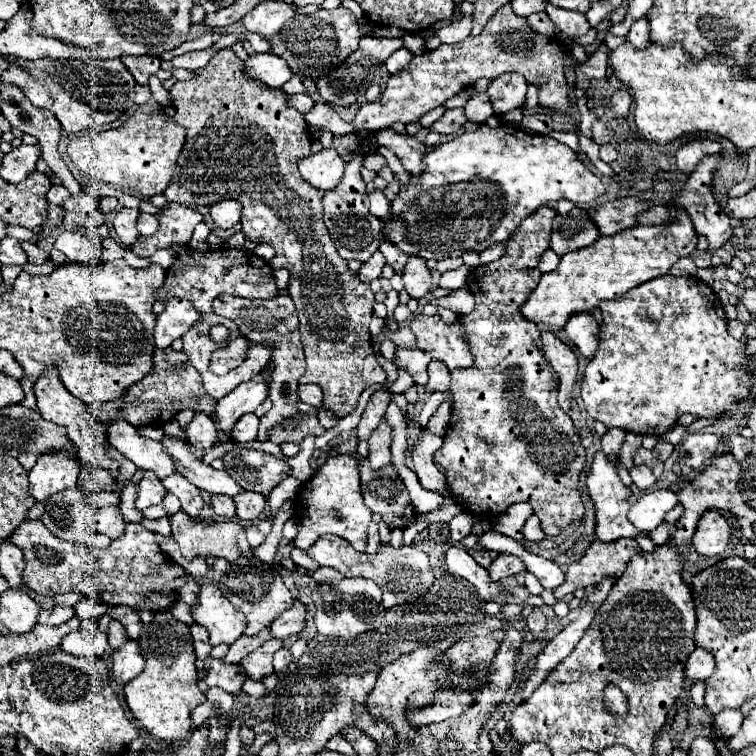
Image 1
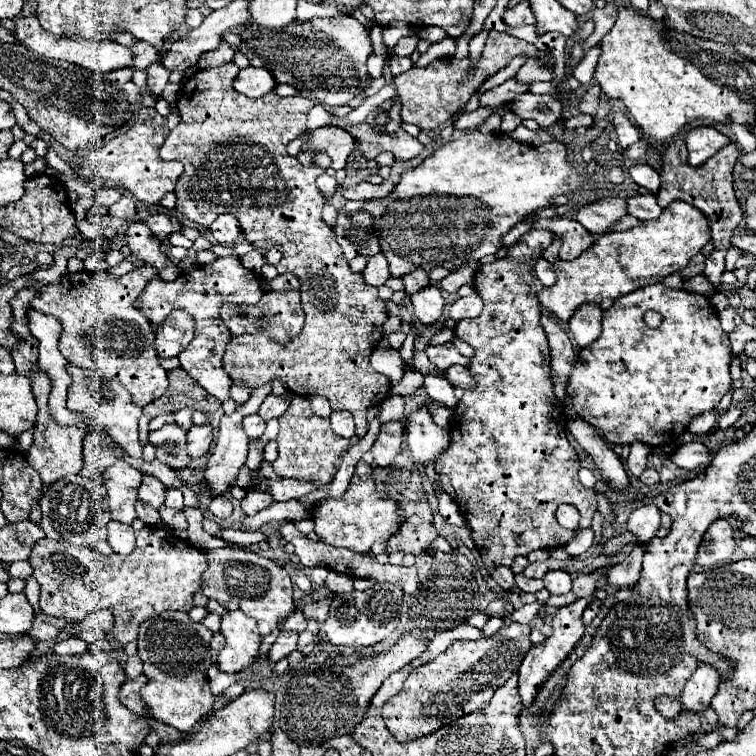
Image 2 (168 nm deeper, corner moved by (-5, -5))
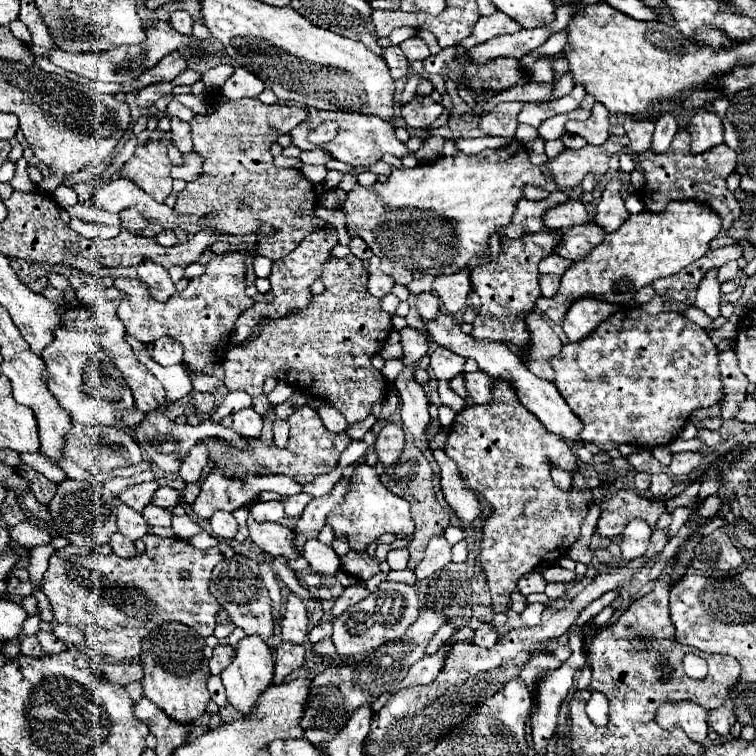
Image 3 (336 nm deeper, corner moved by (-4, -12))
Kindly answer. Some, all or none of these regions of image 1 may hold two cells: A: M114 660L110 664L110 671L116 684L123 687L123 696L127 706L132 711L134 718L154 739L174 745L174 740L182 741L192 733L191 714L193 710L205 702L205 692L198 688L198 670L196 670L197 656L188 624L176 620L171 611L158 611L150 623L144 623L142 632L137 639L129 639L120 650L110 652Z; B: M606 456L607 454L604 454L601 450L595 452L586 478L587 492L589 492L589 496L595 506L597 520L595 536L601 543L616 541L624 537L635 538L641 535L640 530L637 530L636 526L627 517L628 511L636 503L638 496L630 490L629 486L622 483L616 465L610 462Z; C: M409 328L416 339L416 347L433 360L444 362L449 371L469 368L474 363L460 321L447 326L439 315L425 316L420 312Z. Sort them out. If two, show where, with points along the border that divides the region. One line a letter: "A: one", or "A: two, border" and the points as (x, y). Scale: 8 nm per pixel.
A: two, border (136, 639), (135, 641), (139, 645), (144, 658), (143, 667), (122, 686)
B: one
C: one

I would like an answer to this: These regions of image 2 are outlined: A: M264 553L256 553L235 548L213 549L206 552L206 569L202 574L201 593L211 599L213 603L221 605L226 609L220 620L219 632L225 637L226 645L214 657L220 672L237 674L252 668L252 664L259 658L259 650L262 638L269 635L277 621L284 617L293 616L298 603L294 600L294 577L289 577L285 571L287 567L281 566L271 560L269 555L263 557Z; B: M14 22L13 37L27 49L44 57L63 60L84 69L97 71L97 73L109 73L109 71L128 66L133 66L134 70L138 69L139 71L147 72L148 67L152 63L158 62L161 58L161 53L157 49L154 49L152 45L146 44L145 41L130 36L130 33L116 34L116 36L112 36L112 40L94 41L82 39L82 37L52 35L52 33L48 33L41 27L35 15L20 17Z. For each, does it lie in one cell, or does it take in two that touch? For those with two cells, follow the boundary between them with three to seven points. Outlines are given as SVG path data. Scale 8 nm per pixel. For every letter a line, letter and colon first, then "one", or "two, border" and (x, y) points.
A: two, border (226, 610), (238, 609), (250, 616), (255, 622), (257, 632), (262, 637)
B: two, border (112, 40), (123, 44), (129, 50), (132, 55), (132, 65)

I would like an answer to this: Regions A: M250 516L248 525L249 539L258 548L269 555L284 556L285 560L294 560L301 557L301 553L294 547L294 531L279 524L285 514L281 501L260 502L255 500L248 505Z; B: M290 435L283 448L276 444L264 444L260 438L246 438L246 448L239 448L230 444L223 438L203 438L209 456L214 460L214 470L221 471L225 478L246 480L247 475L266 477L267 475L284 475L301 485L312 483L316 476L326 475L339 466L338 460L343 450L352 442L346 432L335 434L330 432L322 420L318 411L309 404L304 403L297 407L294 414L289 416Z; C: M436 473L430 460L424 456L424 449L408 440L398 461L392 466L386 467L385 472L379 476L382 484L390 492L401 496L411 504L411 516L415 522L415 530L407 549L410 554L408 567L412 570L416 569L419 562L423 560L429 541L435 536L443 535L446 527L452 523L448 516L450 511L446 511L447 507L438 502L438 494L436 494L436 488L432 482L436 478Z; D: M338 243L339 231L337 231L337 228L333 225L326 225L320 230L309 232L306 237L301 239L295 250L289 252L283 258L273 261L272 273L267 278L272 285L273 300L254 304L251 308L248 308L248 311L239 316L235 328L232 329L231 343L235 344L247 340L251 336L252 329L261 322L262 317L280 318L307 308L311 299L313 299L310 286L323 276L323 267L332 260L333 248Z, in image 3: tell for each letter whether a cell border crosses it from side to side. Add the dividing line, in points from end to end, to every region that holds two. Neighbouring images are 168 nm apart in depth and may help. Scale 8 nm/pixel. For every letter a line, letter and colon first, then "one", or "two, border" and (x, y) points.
A: two, border (250, 515), (257, 521), (277, 522)
B: one
C: one
D: one

